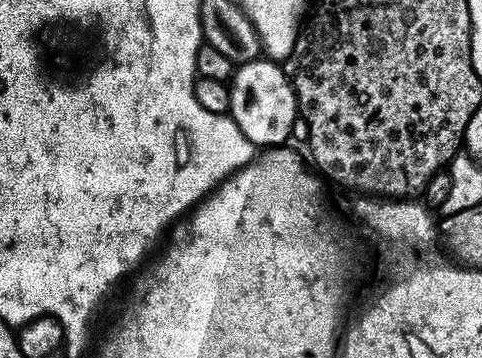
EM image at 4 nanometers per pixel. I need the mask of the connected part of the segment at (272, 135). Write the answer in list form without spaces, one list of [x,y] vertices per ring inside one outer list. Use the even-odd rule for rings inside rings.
[[[261,58],[239,65],[232,73],[228,89],[230,106],[227,115],[252,144],[267,150],[289,143],[298,117],[296,92],[292,89],[289,73],[277,61]]]

